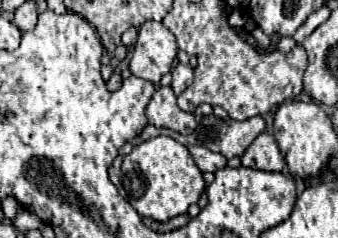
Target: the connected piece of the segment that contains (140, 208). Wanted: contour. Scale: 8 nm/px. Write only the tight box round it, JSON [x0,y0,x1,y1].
[122,137,204,221]

